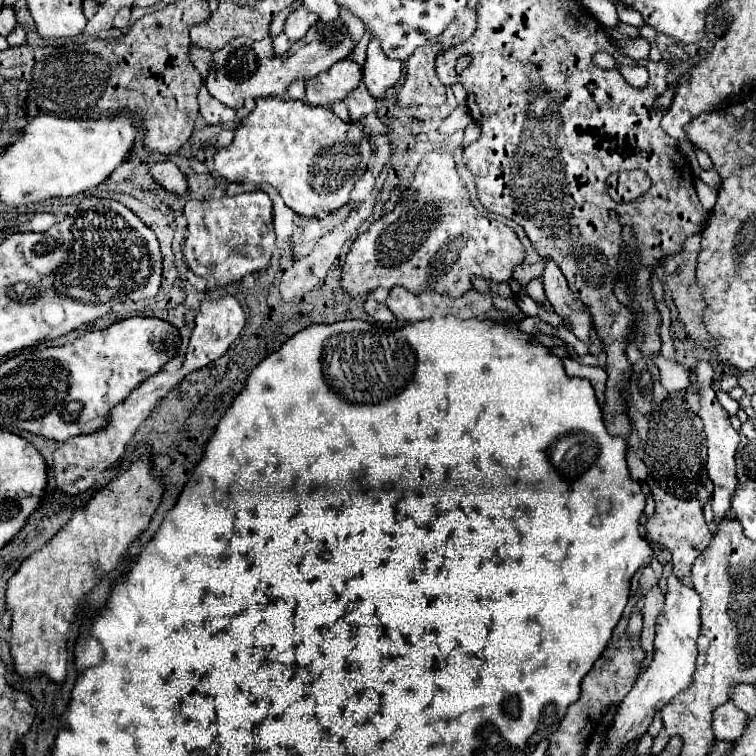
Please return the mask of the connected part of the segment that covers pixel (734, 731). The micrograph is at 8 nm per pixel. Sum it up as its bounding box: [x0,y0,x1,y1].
[712,702,748,742]

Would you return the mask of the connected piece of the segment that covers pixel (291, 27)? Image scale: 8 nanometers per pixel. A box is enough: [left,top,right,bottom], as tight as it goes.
[284,6,318,42]

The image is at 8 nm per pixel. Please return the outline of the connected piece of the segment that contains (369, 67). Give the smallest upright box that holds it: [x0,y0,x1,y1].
[362,38,402,98]

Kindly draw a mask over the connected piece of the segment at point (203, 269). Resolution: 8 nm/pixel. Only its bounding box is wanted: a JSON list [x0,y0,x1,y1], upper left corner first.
[184,192,276,290]

